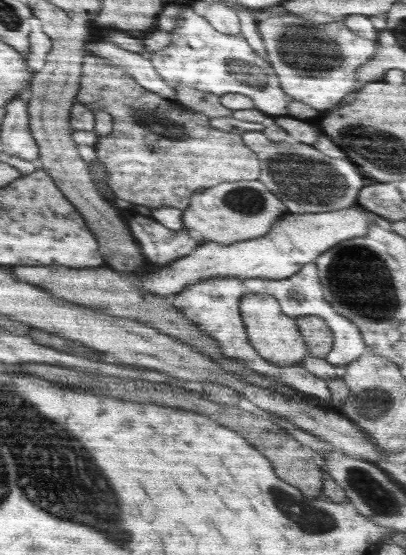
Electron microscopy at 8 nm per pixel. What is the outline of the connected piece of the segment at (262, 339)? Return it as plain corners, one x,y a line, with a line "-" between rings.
245,292
240,299
240,314
249,341
264,360
285,367
301,364
301,360
309,355
306,343
303,341
296,324
296,319
289,317
280,310
276,297

